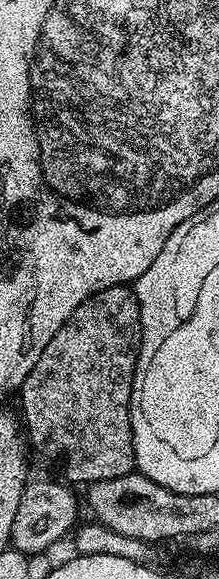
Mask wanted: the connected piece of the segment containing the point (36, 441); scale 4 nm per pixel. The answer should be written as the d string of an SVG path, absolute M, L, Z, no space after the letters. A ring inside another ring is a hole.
M131 285L111 286L91 294L72 315L54 332L50 344L38 356L38 364L30 368L30 376L20 385L18 399L22 426L31 449L53 458L64 469L69 483L91 484L114 480L136 470L132 443L132 385L136 358L140 348L140 305Z

